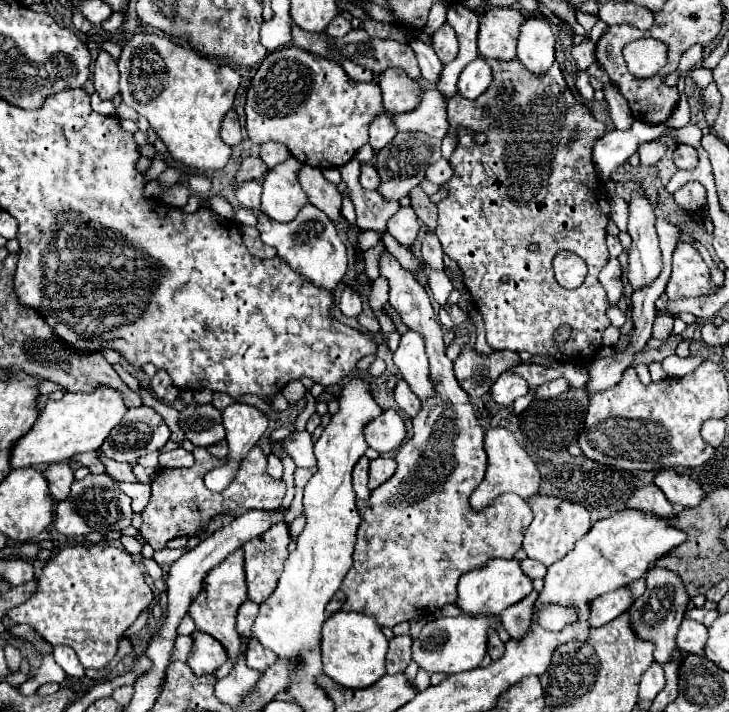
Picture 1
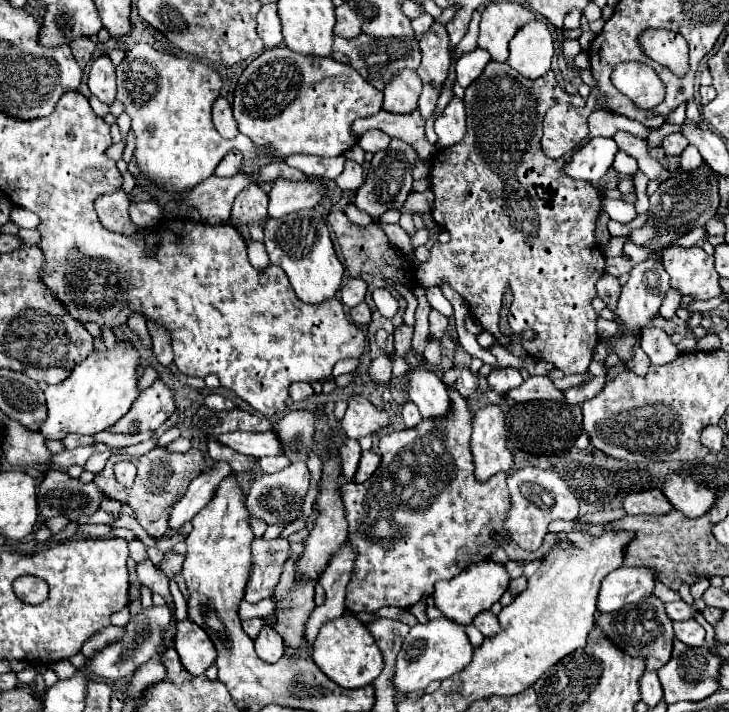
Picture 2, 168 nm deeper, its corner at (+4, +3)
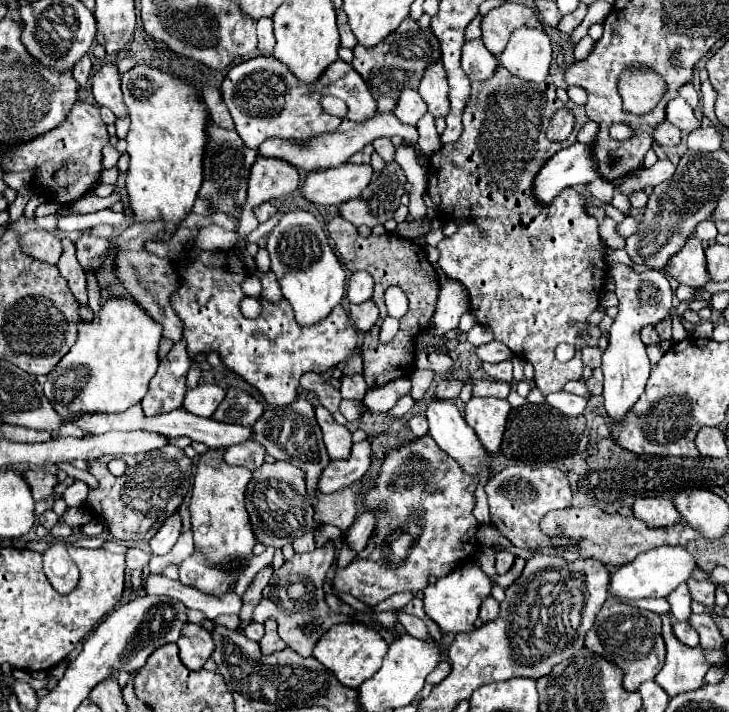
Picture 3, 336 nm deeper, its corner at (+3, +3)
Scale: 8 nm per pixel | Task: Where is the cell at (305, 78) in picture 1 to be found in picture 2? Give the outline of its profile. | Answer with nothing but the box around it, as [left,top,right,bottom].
[234,47,382,157]

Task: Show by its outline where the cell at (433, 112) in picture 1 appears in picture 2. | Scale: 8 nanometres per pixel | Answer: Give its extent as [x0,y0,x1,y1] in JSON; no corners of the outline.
[352,109,436,159]

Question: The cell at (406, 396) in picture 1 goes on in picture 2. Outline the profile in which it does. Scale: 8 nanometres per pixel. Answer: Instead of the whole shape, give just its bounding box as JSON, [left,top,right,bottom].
[402,403,422,429]

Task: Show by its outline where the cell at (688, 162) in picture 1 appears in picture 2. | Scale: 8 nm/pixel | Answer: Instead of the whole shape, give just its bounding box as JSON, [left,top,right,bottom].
[662,133,688,157]

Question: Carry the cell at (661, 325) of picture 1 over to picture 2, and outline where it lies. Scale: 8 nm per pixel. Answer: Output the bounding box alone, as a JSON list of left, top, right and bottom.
[640,327,678,365]

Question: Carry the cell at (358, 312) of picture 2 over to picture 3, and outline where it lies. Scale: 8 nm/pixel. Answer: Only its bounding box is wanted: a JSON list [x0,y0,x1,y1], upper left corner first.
[349,301,377,331]

